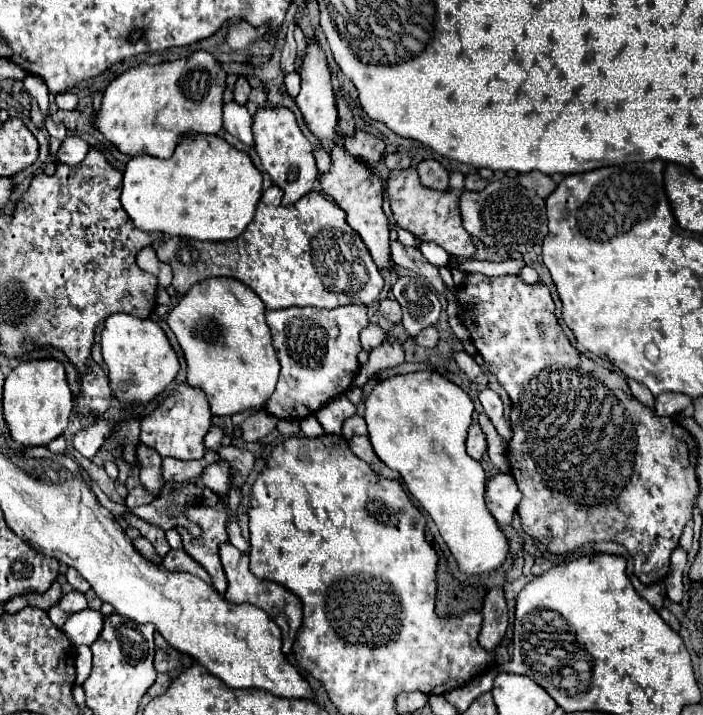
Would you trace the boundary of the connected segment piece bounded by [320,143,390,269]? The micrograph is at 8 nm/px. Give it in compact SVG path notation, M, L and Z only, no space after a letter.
M334 145L330 151L332 157L332 165L330 171L320 175L320 183L322 183L322 191L346 213L346 221L348 225L364 239L370 255L374 257L374 263L382 269L388 267L390 261L390 227L388 227L388 217L382 211L382 201L384 201L384 191L382 191L382 179L380 175L376 175L372 169L368 169L368 165L364 165L364 161L352 157L344 145Z

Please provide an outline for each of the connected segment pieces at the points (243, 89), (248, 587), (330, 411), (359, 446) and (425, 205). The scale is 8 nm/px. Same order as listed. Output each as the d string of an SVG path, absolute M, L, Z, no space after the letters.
M238 77L236 85L234 85L234 101L244 105L248 101L248 95L250 95L250 85L248 85L246 77Z
M230 543L220 545L220 561L222 561L226 577L228 577L228 589L224 593L226 601L230 601L230 603L250 603L250 605L256 605L256 607L264 609L282 631L282 653L290 655L294 637L296 637L296 633L302 625L302 603L298 601L298 597L288 593L288 589L284 589L284 587L280 587L272 581L264 581L264 579L254 577L248 569L248 553L240 553Z
M340 395L336 399L332 399L330 403L326 403L324 407L320 407L316 411L316 419L322 425L324 433L334 433L340 435L342 433L342 423L344 419L352 417L356 413L356 407L348 401L346 395Z
M350 437L348 443L350 443L352 453L354 453L356 457L360 457L362 461L366 461L366 463L372 467L374 473L378 473L378 475L382 475L382 477L386 477L386 479L394 479L394 481L400 479L400 473L398 473L398 471L392 471L390 467L386 467L386 465L376 457L376 453L374 453L368 437Z
M414 167L390 171L386 183L388 183L390 207L392 207L392 213L394 213L398 227L410 231L420 241L432 241L432 243L440 245L452 257L470 259L474 255L476 247L474 247L468 231L462 227L458 197L452 191L436 191L436 189L424 187L420 183Z

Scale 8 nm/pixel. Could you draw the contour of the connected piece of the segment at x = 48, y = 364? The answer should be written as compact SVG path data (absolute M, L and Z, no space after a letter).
M56 359L24 361L4 381L4 419L16 443L26 447L48 445L64 433L72 411L72 393L62 363Z

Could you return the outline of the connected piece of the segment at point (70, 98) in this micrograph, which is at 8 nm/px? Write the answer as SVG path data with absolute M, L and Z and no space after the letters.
M58 93L56 95L56 105L64 111L72 111L78 105L78 97L74 93Z

